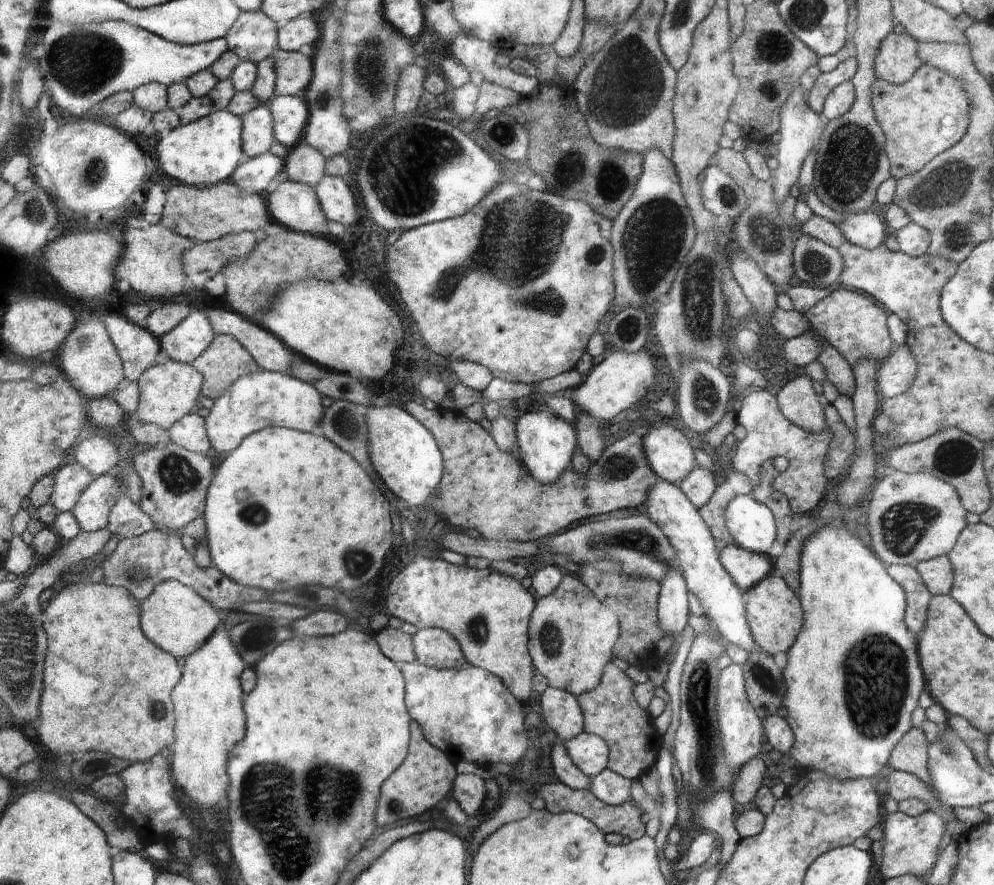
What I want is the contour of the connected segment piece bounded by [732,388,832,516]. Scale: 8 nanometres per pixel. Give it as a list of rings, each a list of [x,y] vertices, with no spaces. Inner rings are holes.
[[[764,388],[750,390],[743,398],[742,406],[737,413],[746,436],[736,448],[736,454],[732,459],[734,468],[743,472],[755,487],[760,482],[760,470],[764,463],[772,461],[776,456],[784,456],[788,459],[789,466],[775,476],[774,490],[787,496],[794,514],[806,516],[806,512],[810,512],[820,502],[828,482],[824,478],[824,458],[832,438],[831,430],[824,429],[822,432],[813,433],[792,424],[779,409],[778,399]]]

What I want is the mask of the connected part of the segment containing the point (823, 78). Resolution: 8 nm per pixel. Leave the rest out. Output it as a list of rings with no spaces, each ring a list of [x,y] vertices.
[[[853,51],[843,57],[841,64],[832,72],[821,73],[816,79],[814,86],[810,89],[807,96],[809,107],[816,113],[823,112],[823,104],[828,93],[841,82],[848,81],[852,77],[852,73],[857,71],[857,58]]]

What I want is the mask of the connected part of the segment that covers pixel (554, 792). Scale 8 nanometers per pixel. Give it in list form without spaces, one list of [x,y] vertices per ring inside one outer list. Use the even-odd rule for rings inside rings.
[[[552,781],[538,788],[538,796],[545,802],[545,808],[553,813],[571,812],[581,814],[584,818],[590,819],[604,834],[621,834],[631,839],[639,839],[644,836],[644,825],[636,824],[636,816],[640,816],[641,810],[631,801],[621,805],[609,805],[602,802],[596,795],[590,791],[581,791],[567,787],[563,782]],[[622,816],[630,816],[630,820],[624,820]]]

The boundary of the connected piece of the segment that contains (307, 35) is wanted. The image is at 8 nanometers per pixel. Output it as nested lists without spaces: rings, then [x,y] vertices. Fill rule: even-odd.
[[[296,17],[278,27],[278,48],[282,50],[298,51],[302,46],[315,46],[318,38],[318,29],[316,29],[316,23],[312,19]]]

